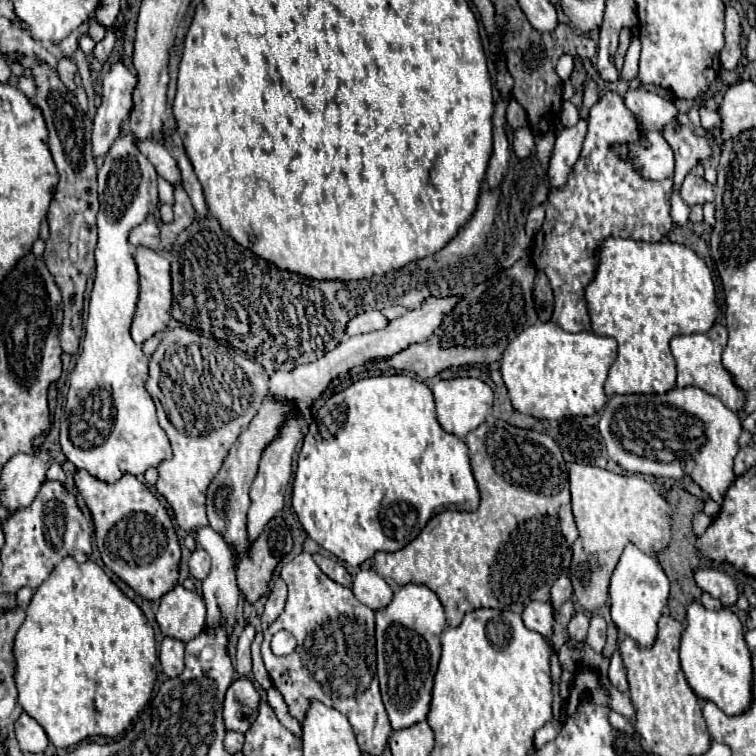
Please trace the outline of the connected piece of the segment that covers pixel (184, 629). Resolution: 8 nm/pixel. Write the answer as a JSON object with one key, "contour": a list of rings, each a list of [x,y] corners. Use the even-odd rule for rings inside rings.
{"contour":[[[175,585],[161,597],[155,617],[163,635],[187,643],[205,629],[205,603],[199,593]]]}

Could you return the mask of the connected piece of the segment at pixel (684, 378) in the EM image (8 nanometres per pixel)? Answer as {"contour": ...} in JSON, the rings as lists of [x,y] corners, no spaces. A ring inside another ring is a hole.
{"contour":[[[713,325],[709,333],[701,333],[701,335],[687,335],[687,337],[675,337],[671,341],[671,351],[673,351],[673,357],[677,361],[677,387],[689,387],[689,385],[695,385],[699,389],[703,389],[705,393],[713,395],[713,397],[719,397],[725,407],[729,407],[731,411],[735,413],[741,413],[747,399],[745,399],[745,393],[743,389],[739,389],[731,377],[731,373],[723,367],[721,363],[721,351],[725,349],[727,345],[727,329],[723,325]],[[675,339],[679,341],[679,349],[677,349],[677,343]],[[685,341],[693,341],[693,345],[685,343]]]}

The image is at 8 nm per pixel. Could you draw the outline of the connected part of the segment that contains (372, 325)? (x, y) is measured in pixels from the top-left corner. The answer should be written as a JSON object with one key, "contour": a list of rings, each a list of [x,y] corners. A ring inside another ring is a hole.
{"contour":[[[365,311],[349,321],[347,335],[361,335],[361,333],[369,333],[385,327],[387,327],[387,319],[383,317],[381,311]]]}

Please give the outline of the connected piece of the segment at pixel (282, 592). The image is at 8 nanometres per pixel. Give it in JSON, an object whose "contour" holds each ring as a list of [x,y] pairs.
{"contour":[[[278,577],[275,585],[273,585],[273,589],[271,589],[271,593],[269,593],[269,597],[267,597],[265,611],[263,611],[263,615],[261,615],[261,625],[263,625],[263,629],[267,629],[267,627],[281,615],[281,611],[283,611],[285,607],[287,593],[287,585]]]}

